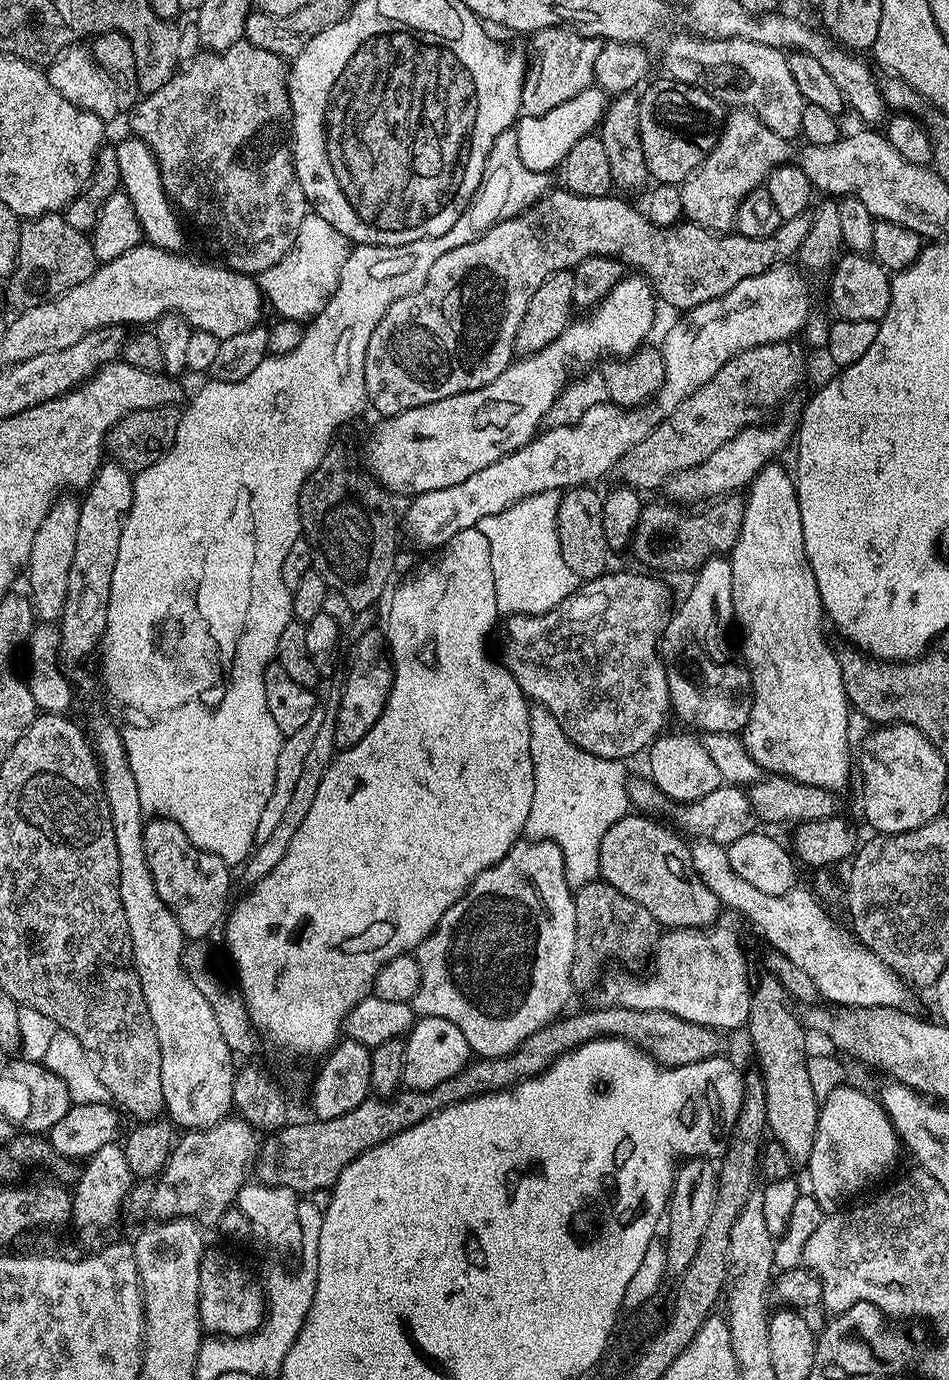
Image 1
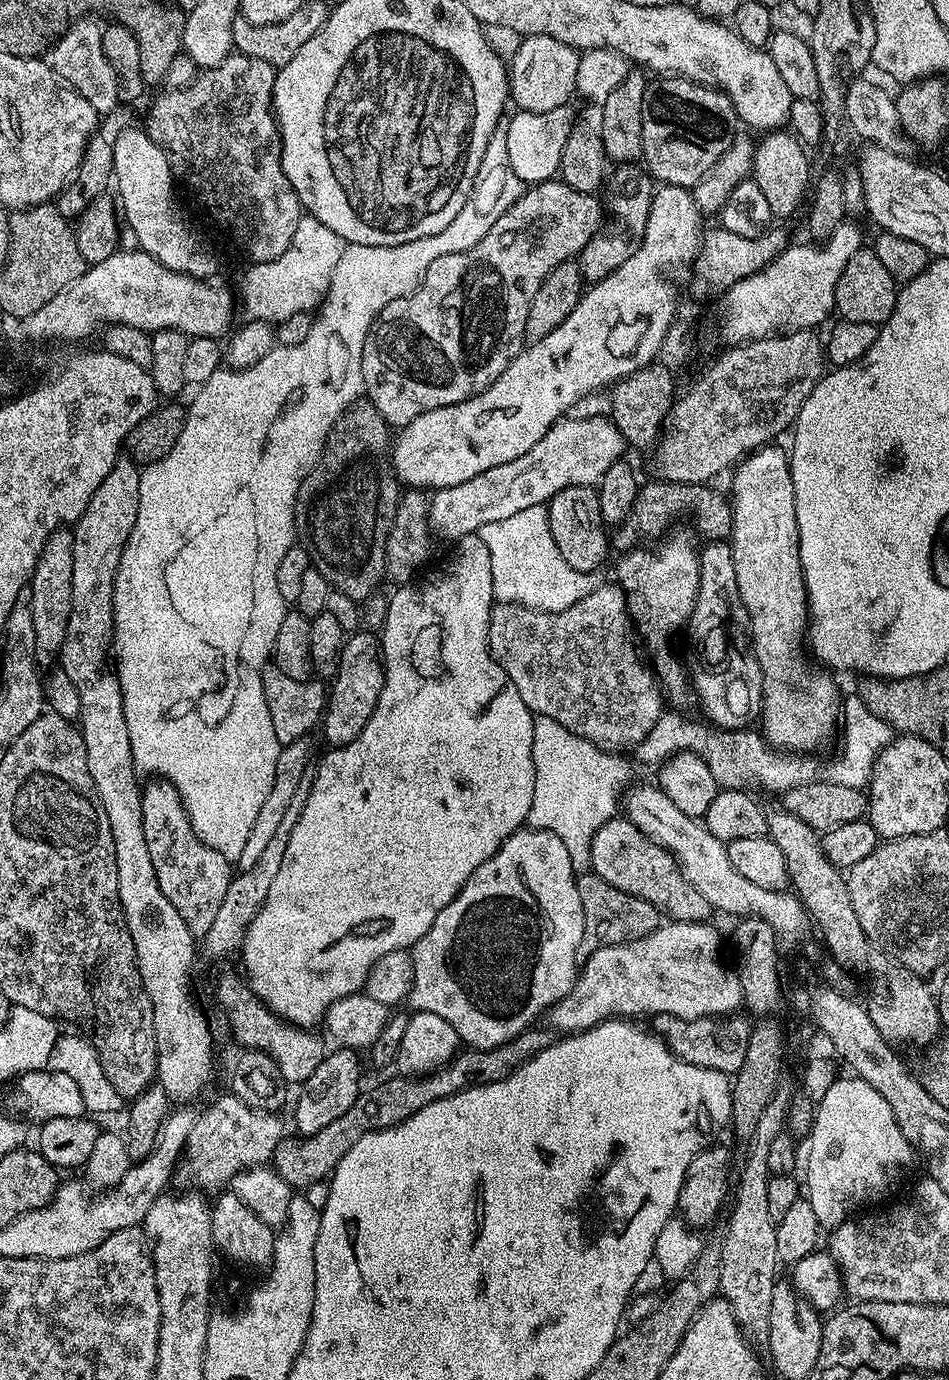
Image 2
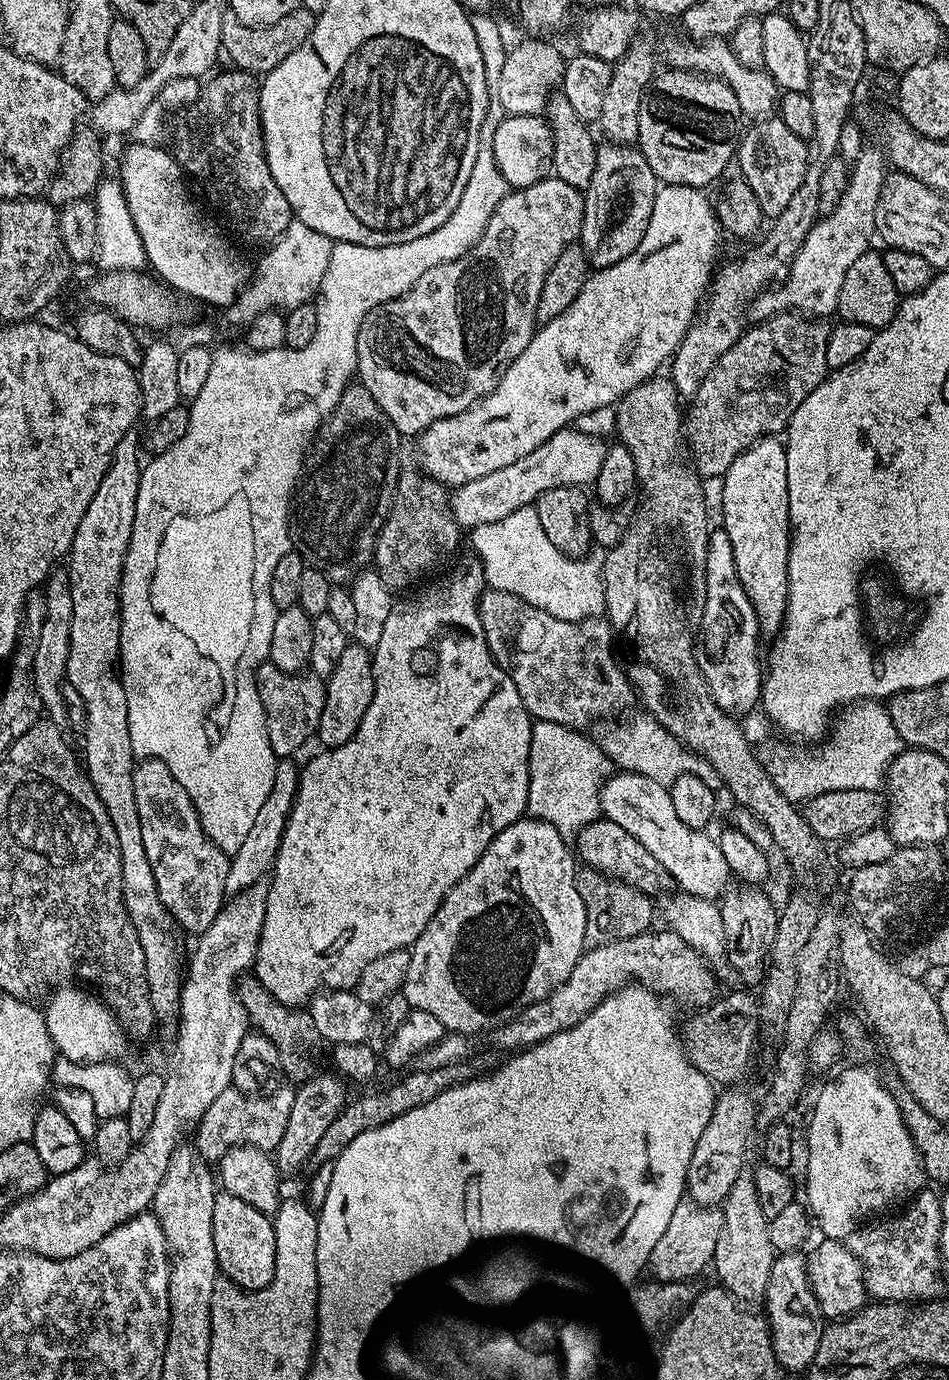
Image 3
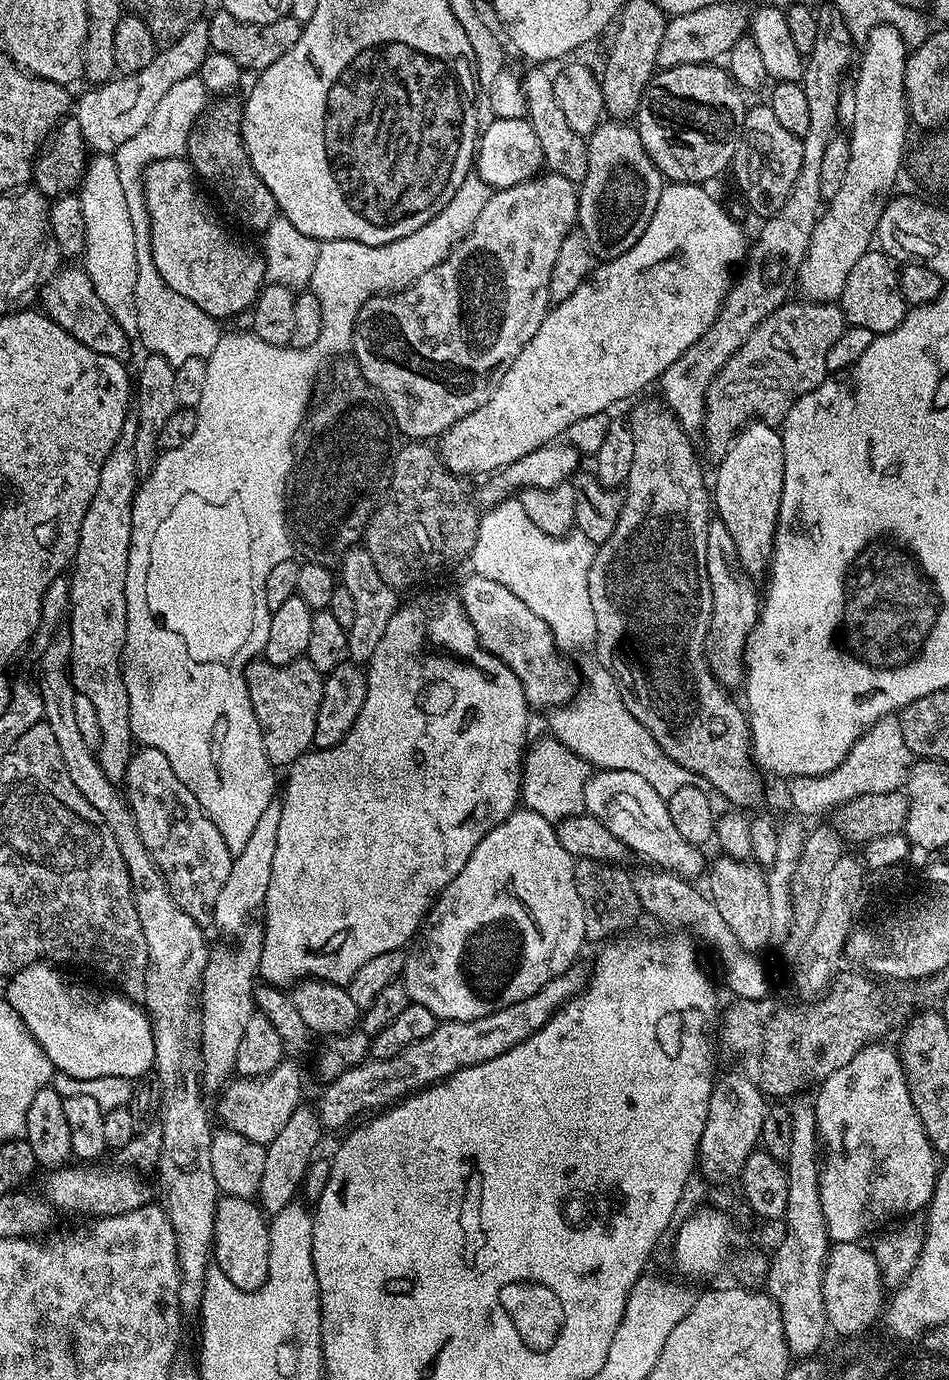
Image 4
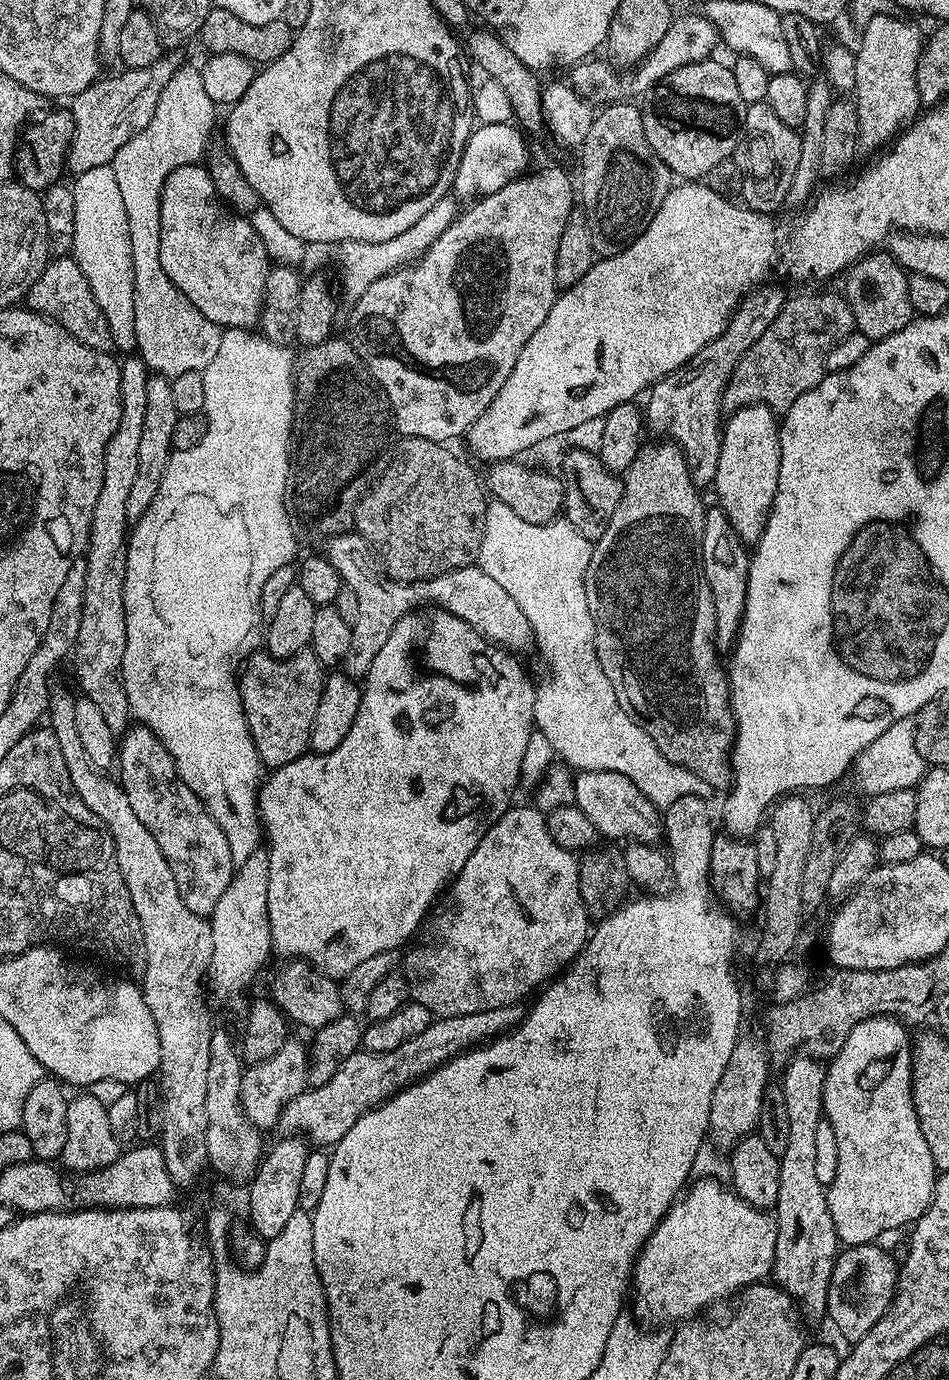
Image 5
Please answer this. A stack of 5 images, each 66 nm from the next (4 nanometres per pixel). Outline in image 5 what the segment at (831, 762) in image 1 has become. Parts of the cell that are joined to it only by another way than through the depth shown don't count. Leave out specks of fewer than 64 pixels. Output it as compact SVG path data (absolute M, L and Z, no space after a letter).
M748 404L737 408L727 417L720 438L720 457L714 481L718 507L724 511L730 526L746 545L755 545L764 533L768 514L772 511L778 488L780 465L780 433L778 420L765 404Z

